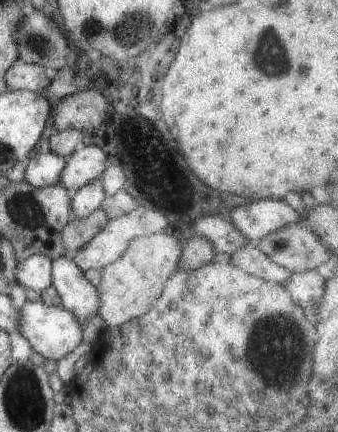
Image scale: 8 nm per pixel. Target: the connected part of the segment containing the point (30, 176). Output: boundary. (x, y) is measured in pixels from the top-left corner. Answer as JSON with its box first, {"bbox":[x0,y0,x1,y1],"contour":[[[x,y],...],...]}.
{"bbox":[23,151,65,188],"contour":[[[33,151],[26,160],[23,180],[34,188],[44,188],[58,182],[65,165],[65,159],[53,152]]]}

